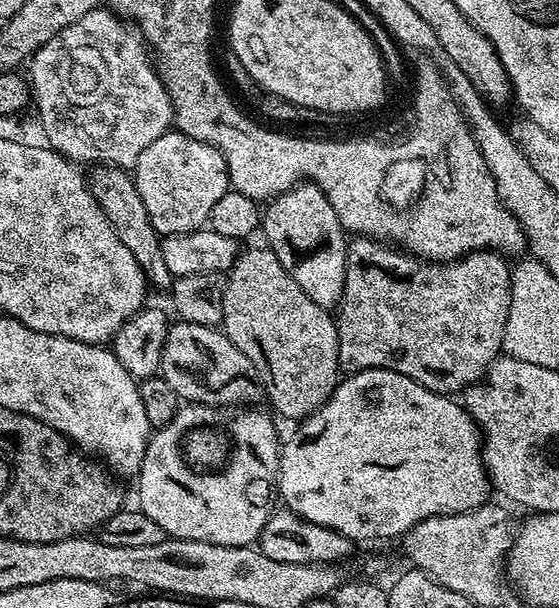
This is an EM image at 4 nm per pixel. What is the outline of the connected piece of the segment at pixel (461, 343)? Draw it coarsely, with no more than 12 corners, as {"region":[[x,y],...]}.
{"region":[[347,244],[339,369],[438,394],[500,357],[508,259]]}

